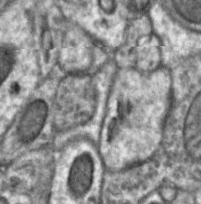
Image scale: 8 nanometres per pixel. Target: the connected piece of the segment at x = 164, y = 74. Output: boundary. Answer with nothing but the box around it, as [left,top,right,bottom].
[98,66,172,172]

